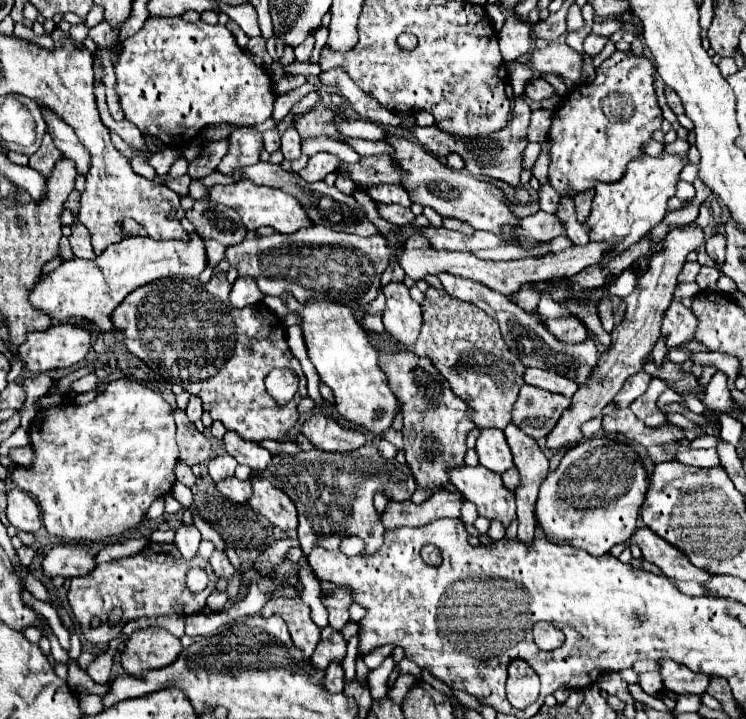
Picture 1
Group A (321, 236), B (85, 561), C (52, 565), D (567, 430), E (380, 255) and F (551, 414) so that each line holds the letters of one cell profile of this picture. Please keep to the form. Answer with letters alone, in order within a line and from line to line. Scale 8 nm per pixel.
A E
B C
D
F

